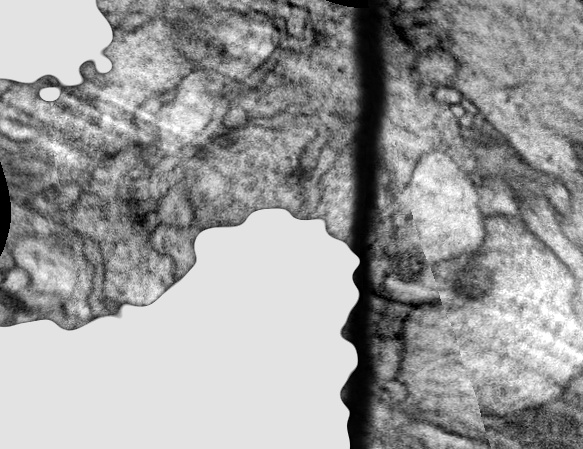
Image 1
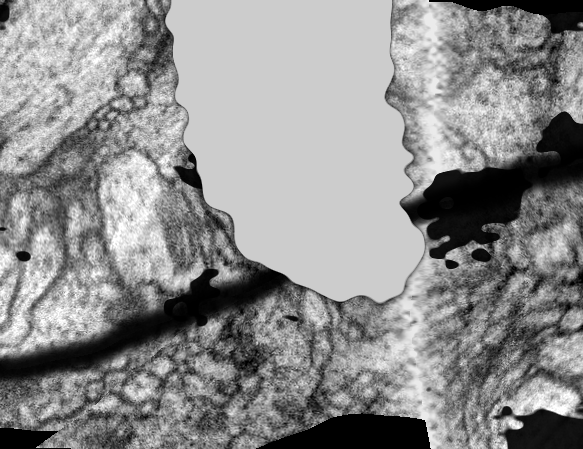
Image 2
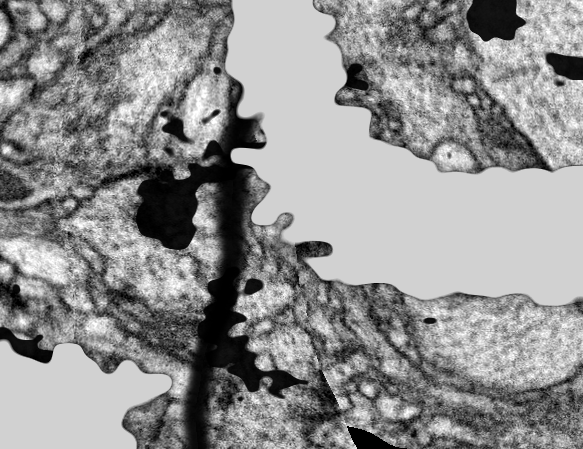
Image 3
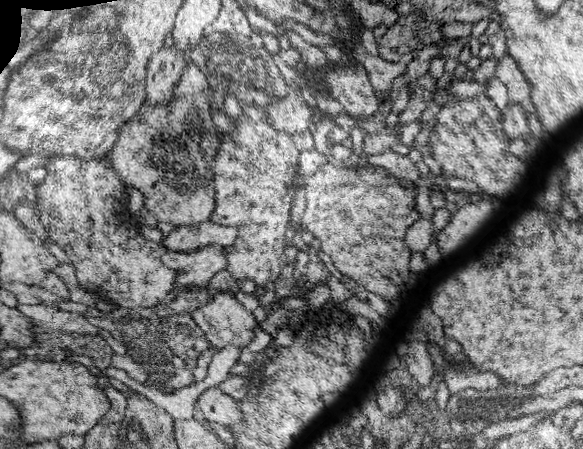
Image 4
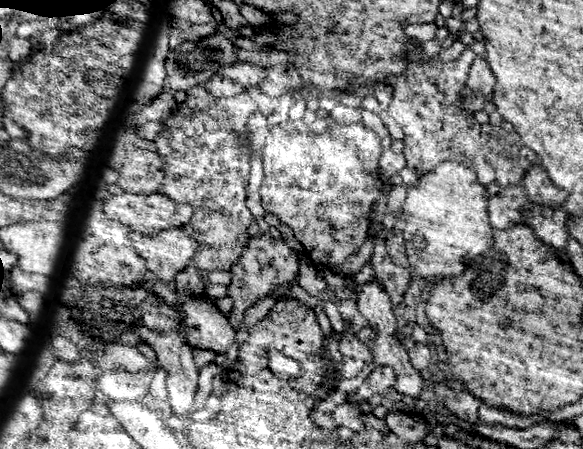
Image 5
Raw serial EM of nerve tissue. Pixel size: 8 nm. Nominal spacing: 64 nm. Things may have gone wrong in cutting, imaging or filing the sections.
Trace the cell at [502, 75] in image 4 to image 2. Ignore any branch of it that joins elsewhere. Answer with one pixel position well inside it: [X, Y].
[133, 85]

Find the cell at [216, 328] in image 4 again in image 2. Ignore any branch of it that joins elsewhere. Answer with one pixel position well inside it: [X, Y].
[313, 314]

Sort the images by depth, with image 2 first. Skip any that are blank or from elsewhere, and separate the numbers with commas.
2, 1, 3, 5, 4

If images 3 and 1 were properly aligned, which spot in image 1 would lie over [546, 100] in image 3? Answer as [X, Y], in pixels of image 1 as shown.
[535, 107]

